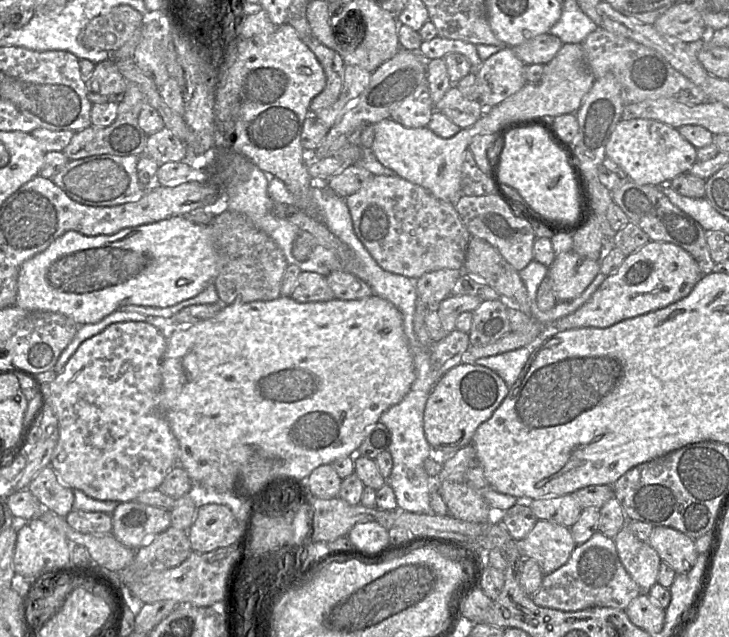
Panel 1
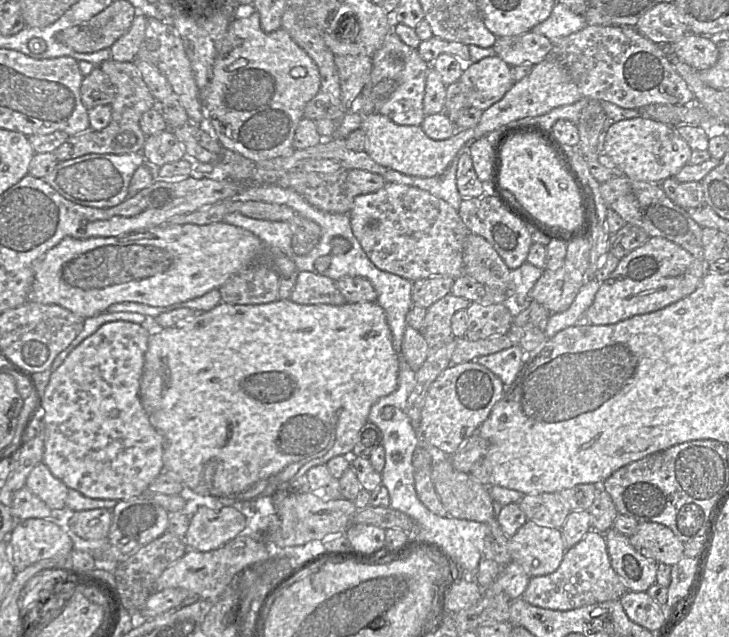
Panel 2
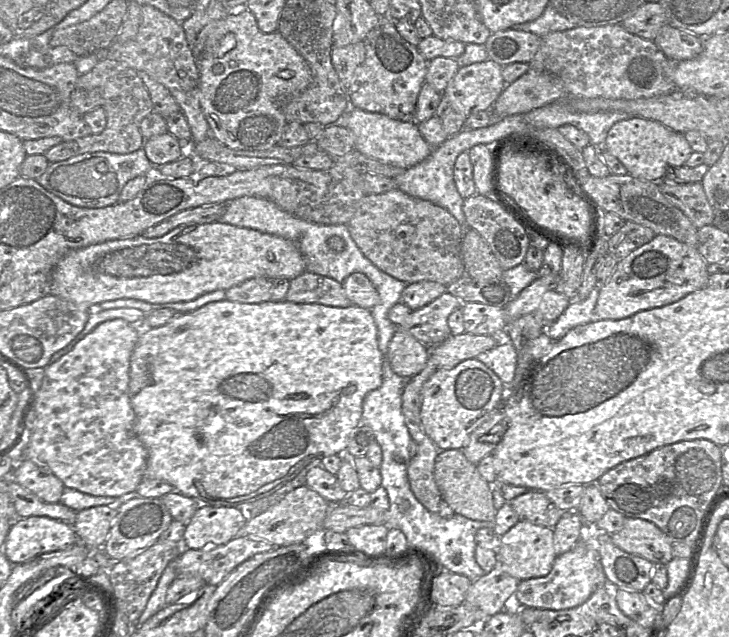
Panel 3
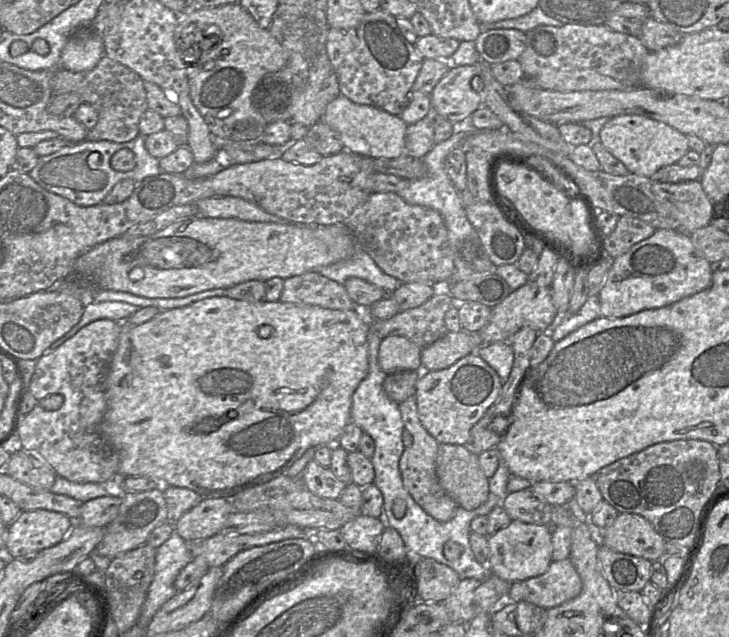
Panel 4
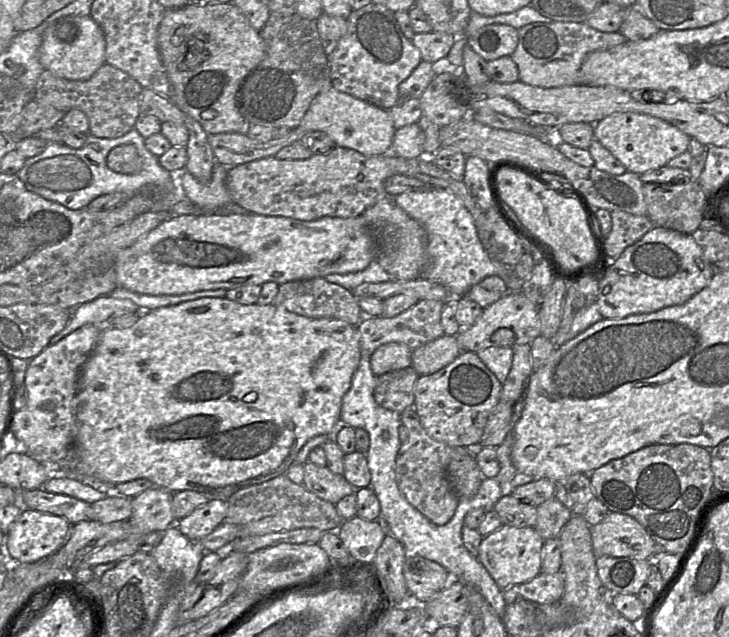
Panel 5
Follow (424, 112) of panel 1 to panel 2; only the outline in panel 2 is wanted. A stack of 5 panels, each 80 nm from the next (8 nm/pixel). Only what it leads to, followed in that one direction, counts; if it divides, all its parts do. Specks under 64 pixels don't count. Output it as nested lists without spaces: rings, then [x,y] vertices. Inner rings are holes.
[[[393,29],[386,35],[382,45],[372,55],[372,69],[370,83],[376,84],[383,79],[393,79],[397,83],[394,92],[375,112],[387,116],[399,125],[420,126],[425,118],[423,112],[423,98],[429,63],[422,59],[418,50],[405,44]]]

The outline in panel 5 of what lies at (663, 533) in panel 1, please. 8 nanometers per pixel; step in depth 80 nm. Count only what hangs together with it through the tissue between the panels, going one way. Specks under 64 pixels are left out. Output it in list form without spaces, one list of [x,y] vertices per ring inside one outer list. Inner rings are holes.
[[[609,512],[599,524],[591,526],[593,552],[596,558],[633,557],[649,560],[656,542],[633,517]]]

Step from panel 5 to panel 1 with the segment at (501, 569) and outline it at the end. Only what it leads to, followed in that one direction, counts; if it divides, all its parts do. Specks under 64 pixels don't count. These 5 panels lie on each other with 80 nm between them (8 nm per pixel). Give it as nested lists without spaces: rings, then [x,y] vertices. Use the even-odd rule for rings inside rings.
[[[541,519],[517,543],[523,558],[535,560],[544,576],[563,566],[576,547],[569,528]]]

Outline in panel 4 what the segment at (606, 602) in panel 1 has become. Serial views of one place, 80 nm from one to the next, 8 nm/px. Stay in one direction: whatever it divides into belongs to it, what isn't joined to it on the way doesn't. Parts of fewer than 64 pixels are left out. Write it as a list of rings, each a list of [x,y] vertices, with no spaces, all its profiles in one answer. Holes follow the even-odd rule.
[[[569,558],[552,561],[548,570],[537,577],[511,583],[508,595],[516,603],[525,601],[549,610],[577,597],[582,591],[582,580]]]

